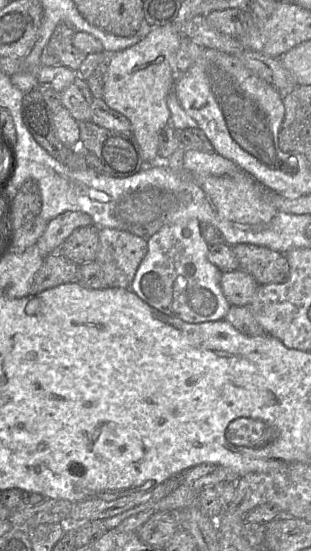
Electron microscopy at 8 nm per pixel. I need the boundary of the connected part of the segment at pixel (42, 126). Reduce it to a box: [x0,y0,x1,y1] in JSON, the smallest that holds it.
[22,86,75,165]

